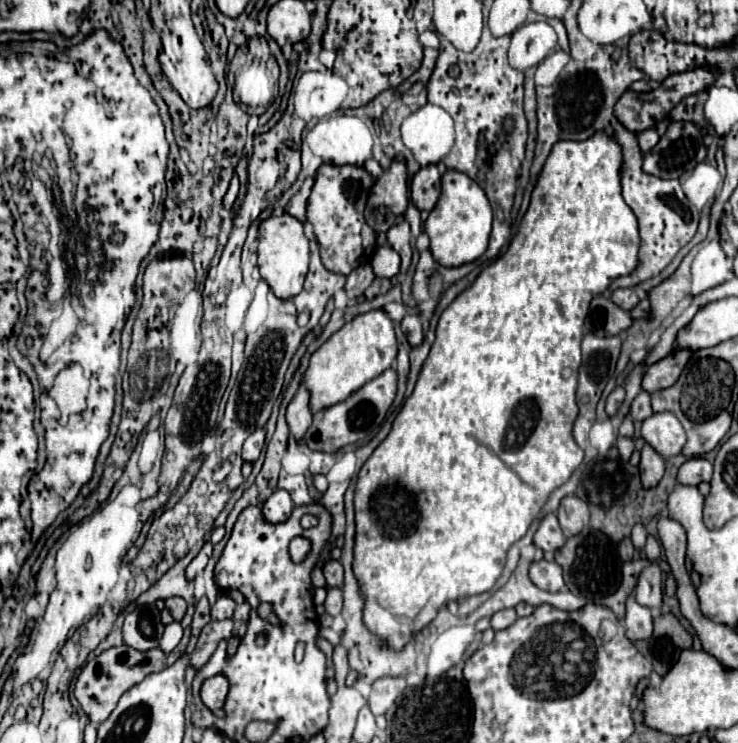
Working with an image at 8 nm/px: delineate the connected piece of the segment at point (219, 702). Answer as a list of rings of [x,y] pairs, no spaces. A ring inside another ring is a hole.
[[[219,673],[219,675],[209,677],[209,679],[203,681],[201,699],[209,707],[209,711],[223,717],[223,703],[227,699],[227,691],[229,691],[229,681],[227,681],[225,675]]]

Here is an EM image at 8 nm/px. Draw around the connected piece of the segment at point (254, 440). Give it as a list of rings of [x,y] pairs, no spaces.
[[[255,429],[243,443],[243,461],[255,463],[265,445],[265,429]]]

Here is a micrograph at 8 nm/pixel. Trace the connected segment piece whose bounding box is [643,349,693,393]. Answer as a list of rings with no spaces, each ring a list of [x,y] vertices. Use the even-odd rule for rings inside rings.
[[[675,349],[661,361],[649,365],[643,375],[643,389],[653,393],[659,389],[671,387],[679,379],[679,375],[681,375],[683,367],[689,363],[691,355],[693,355],[691,349]]]

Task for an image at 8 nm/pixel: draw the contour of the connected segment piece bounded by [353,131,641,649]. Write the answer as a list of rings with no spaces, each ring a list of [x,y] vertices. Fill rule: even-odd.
[[[597,131],[585,141],[559,141],[551,149],[543,171],[537,179],[537,185],[531,193],[531,205],[519,225],[517,235],[511,239],[509,249],[497,257],[489,267],[485,267],[469,289],[461,291],[453,303],[443,311],[435,343],[431,345],[429,357],[423,363],[413,395],[405,401],[399,415],[393,421],[393,427],[385,441],[373,451],[359,471],[355,487],[355,561],[353,571],[361,585],[365,597],[363,621],[369,631],[377,633],[387,641],[389,647],[401,649],[411,637],[415,637],[427,623],[431,623],[437,611],[447,601],[459,601],[463,597],[489,591],[497,577],[503,573],[505,555],[513,543],[517,543],[541,511],[549,493],[563,485],[571,473],[583,461],[583,449],[573,439],[573,421],[579,413],[575,401],[577,389],[577,371],[581,363],[581,339],[583,323],[587,317],[587,307],[595,295],[601,295],[617,277],[631,275],[639,267],[639,223],[631,207],[623,201],[621,195],[621,167],[623,167],[623,149],[609,137],[605,131]]]

